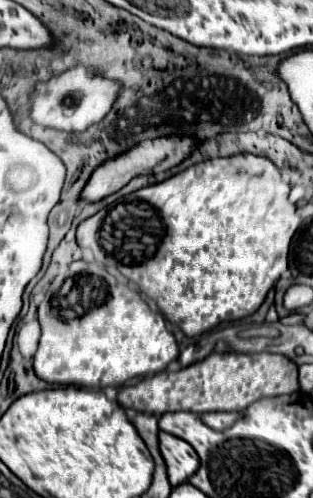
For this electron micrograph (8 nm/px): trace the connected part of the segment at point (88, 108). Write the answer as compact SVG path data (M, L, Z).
M77 64L72 70L57 77L51 77L48 81L37 82L33 94L29 94L31 100L31 113L35 124L41 124L45 128L55 128L67 134L79 134L87 128L99 124L117 102L117 96L121 94L123 84L119 80L105 78L103 74L91 72L91 68Z

